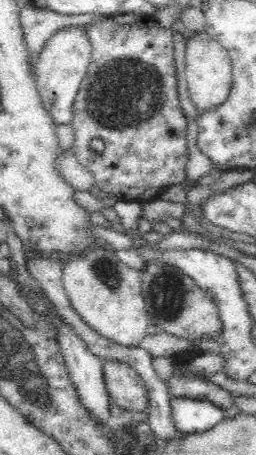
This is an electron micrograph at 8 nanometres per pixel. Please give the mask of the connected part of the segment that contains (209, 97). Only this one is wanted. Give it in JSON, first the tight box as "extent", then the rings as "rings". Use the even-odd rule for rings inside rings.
{"extent":[185,31,233,115],"rings":[[[204,31],[188,34],[185,44],[185,79],[190,100],[200,115],[218,107],[229,97],[233,85],[233,67],[228,52]]]}

